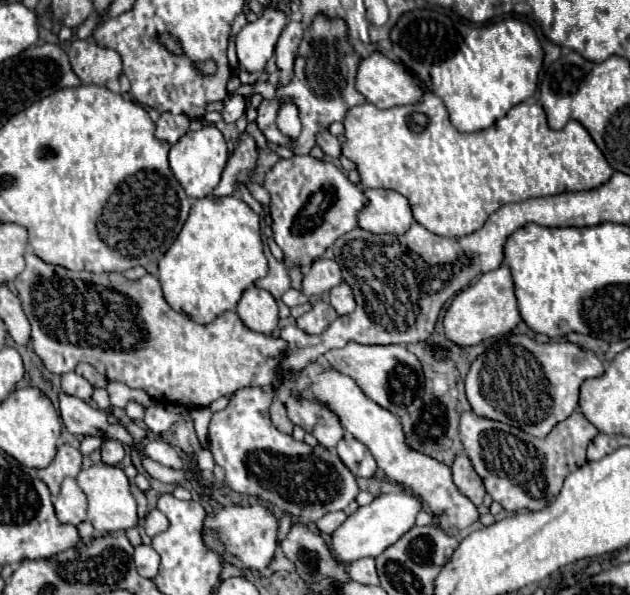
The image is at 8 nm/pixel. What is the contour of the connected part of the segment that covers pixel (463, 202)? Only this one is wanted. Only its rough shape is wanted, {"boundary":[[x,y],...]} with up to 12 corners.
{"boundary":[[443,100],[353,106],[343,156],[439,236],[613,168],[538,103],[463,134]]}

